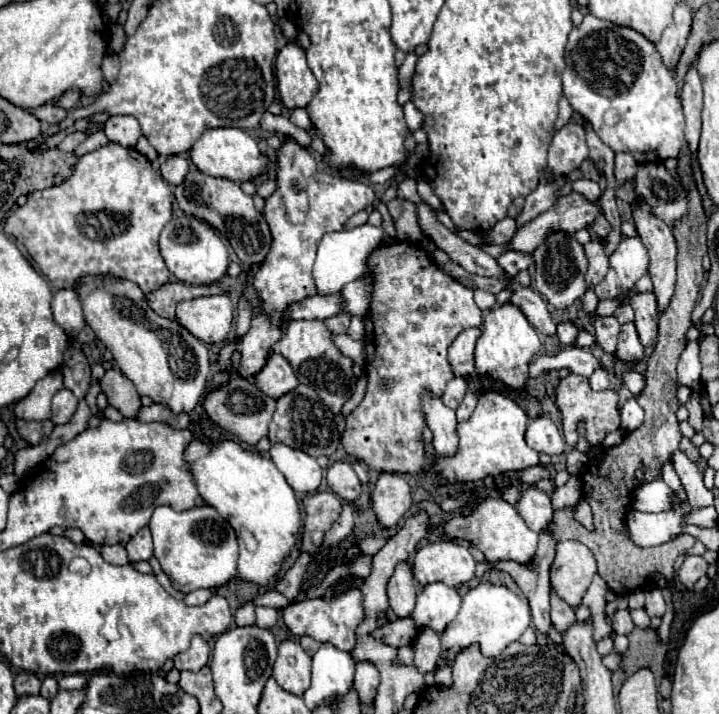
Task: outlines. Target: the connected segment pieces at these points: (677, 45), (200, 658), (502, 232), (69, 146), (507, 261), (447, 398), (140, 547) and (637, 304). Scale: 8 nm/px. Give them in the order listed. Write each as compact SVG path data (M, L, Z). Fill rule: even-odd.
M679 4L673 14L673 24L665 28L661 40L657 42L657 52L661 54L661 60L667 68L671 70L677 68L677 62L685 48L689 30L691 30L691 10L685 4Z
M193 636L189 650L173 658L177 670L191 670L191 672L201 670L207 664L207 660L209 660L209 646L201 636Z
M506 217L486 232L487 242L494 245L506 244L511 240L517 230L518 227L515 220Z
M73 132L73 134L67 134L67 138L57 148L63 150L63 152L73 152L85 140L87 140L87 134L85 132Z
M509 250L499 258L499 264L503 266L503 270L511 276L515 276L521 270L529 270L533 266L533 258L527 252L519 252L519 250Z
M451 378L447 382L445 392L443 392L443 404L449 406L451 410L455 410L461 404L465 392L467 392L467 380L465 378Z
M141 528L127 544L125 544L127 556L131 562L139 562L139 560L149 560L153 556L153 542L151 542L151 532L149 528Z
M641 292L631 298L631 306L635 310L635 326L639 332L639 340L643 346L651 346L657 336L657 300L653 292Z

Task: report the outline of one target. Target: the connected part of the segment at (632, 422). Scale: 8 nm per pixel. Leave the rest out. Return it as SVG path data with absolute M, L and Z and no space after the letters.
M635 398L627 400L627 402L621 406L619 414L621 414L621 426L619 426L619 428L621 428L623 432L633 432L633 430L637 430L637 428L643 424L643 408L637 404Z

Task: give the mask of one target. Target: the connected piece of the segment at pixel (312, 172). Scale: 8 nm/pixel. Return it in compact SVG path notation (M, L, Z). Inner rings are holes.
M289 138L279 150L279 164L277 164L277 190L265 200L265 218L269 222L273 244L271 250L261 264L259 272L255 274L255 290L263 300L263 312L251 320L249 332L239 342L229 342L219 356L219 368L211 378L207 388L219 388L227 382L229 374L233 372L231 356L235 350L241 352L241 370L239 374L249 378L255 376L267 362L271 346L283 336L281 324L285 322L283 310L299 300L315 296L315 282L311 276L315 250L319 240L333 230L343 230L345 222L367 204L375 200L375 192L371 186L351 180L339 174L325 172L317 166L313 156L299 146L293 138Z

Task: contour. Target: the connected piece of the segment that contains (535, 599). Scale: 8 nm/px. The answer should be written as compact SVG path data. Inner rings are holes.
M541 532L539 536L541 536L539 550L537 550L537 556L535 556L535 562L531 568L521 570L519 566L509 566L509 562L477 564L477 576L483 576L487 568L499 568L499 570L509 572L529 600L531 614L533 614L533 626L539 632L547 634L549 626L551 626L551 618L549 618L549 566L553 564L553 556L555 556L555 540L547 532Z

